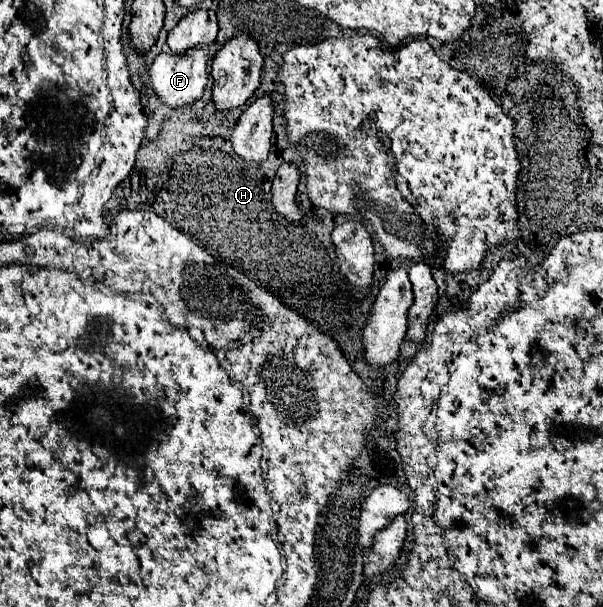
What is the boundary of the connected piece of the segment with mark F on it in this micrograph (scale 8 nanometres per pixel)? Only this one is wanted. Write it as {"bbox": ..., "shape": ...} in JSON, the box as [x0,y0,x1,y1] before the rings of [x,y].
{"bbox":[149,48,209,108],"shape":[[[189,48],[185,54],[173,54],[173,52],[161,52],[153,64],[149,66],[151,74],[151,84],[153,90],[161,96],[161,100],[171,106],[171,108],[181,108],[191,104],[193,100],[201,98],[203,88],[207,86],[209,80],[209,70],[207,70],[207,54],[203,48]]]}

